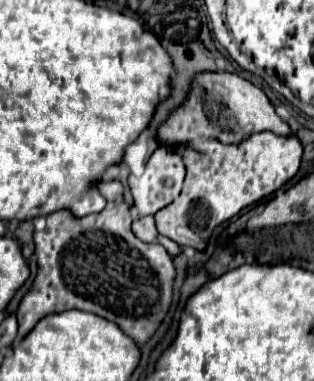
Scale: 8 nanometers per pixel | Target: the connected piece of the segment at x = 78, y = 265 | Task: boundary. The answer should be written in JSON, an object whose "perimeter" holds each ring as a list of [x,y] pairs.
{"perimeter":[[[122,198],[110,202],[102,212],[84,218],[72,216],[66,208],[56,210],[46,218],[46,230],[34,232],[38,272],[16,310],[16,344],[30,332],[40,316],[72,308],[116,322],[118,328],[138,344],[144,344],[154,334],[170,308],[176,272],[172,256],[164,246],[138,240],[132,234],[130,224],[130,208]]]}

